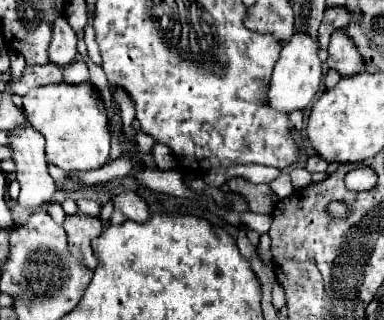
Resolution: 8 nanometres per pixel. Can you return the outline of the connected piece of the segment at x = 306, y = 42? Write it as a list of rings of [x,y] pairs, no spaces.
[[[305,32],[293,34],[291,40],[283,46],[281,58],[275,64],[269,92],[267,92],[267,104],[275,112],[291,114],[293,110],[303,110],[311,104],[311,100],[317,94],[319,82],[321,82],[321,62],[317,58],[317,50],[319,50],[319,42],[313,40],[311,36],[307,36]]]

